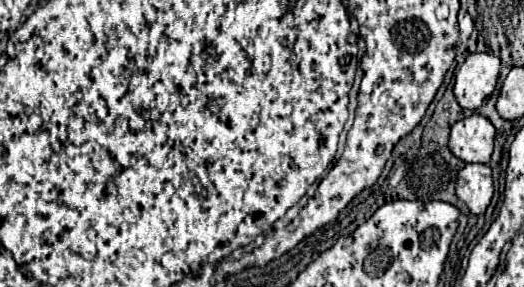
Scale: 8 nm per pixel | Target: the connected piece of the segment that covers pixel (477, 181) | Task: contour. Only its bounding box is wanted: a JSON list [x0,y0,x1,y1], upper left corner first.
[457,163,493,215]

